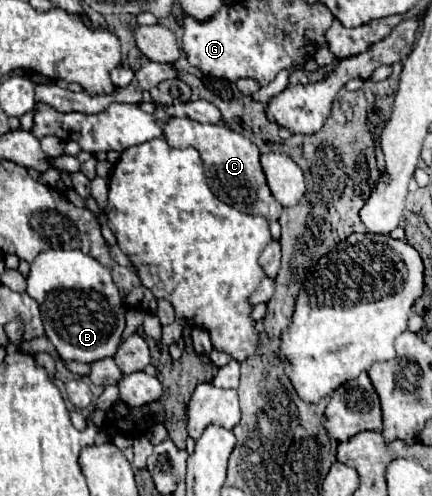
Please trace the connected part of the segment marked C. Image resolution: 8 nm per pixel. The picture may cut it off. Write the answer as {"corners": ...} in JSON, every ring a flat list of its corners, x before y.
{"corners":[[172,117,164,125,164,137,170,147,176,149,194,147,200,153,202,163,208,171,208,181,212,179,210,189,222,203,232,205,234,209,248,215,262,215,268,221,276,221,280,217,282,205,270,193,266,175,260,165,260,149,250,139,224,125,198,123,192,119,178,119,178,117]]}

